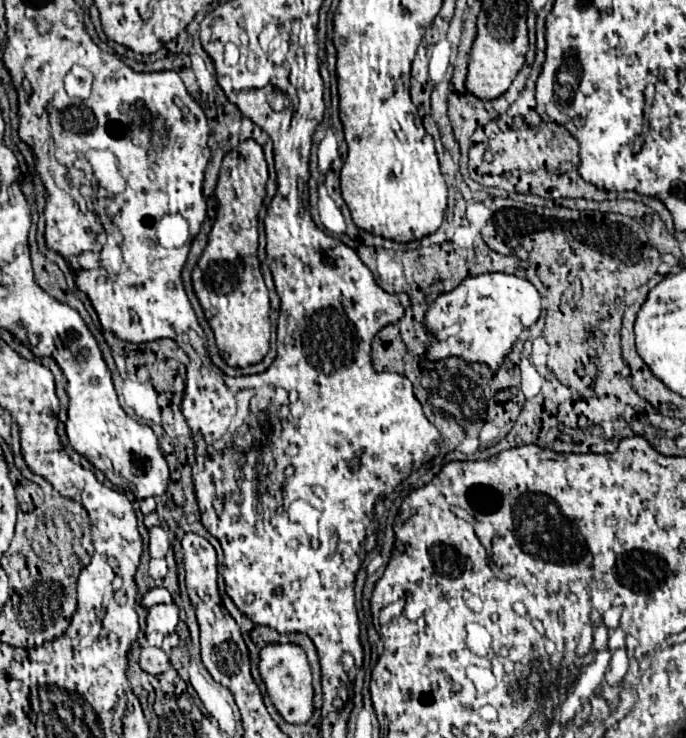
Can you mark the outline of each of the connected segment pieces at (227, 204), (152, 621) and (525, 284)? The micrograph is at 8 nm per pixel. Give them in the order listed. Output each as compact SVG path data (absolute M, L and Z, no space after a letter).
M244 140L224 156L214 190L218 200L216 220L208 246L192 270L194 292L216 336L220 356L228 366L244 368L256 364L266 356L270 346L270 302L256 258L258 210L266 196L266 180L268 168L262 146L256 140Z
M174 603L160 604L152 606L148 612L148 620L146 620L146 634L150 632L162 632L168 634L175 630L179 621L179 610Z
M512 274L466 278L452 292L440 294L426 312L426 326L434 334L436 343L430 345L425 359L438 361L458 356L466 362L486 362L496 370L518 340L518 334L532 326L538 316L540 294L528 280Z

